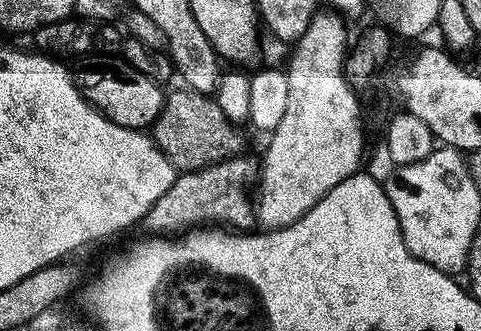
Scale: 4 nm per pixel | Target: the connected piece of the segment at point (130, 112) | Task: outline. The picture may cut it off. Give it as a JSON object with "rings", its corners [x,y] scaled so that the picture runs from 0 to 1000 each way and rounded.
{"rings":[[[168,166],[156,187],[146,215],[162,281],[229,366],[249,384],[299,393],[328,360],[343,308],[339,263],[264,181],[239,166]]]}

